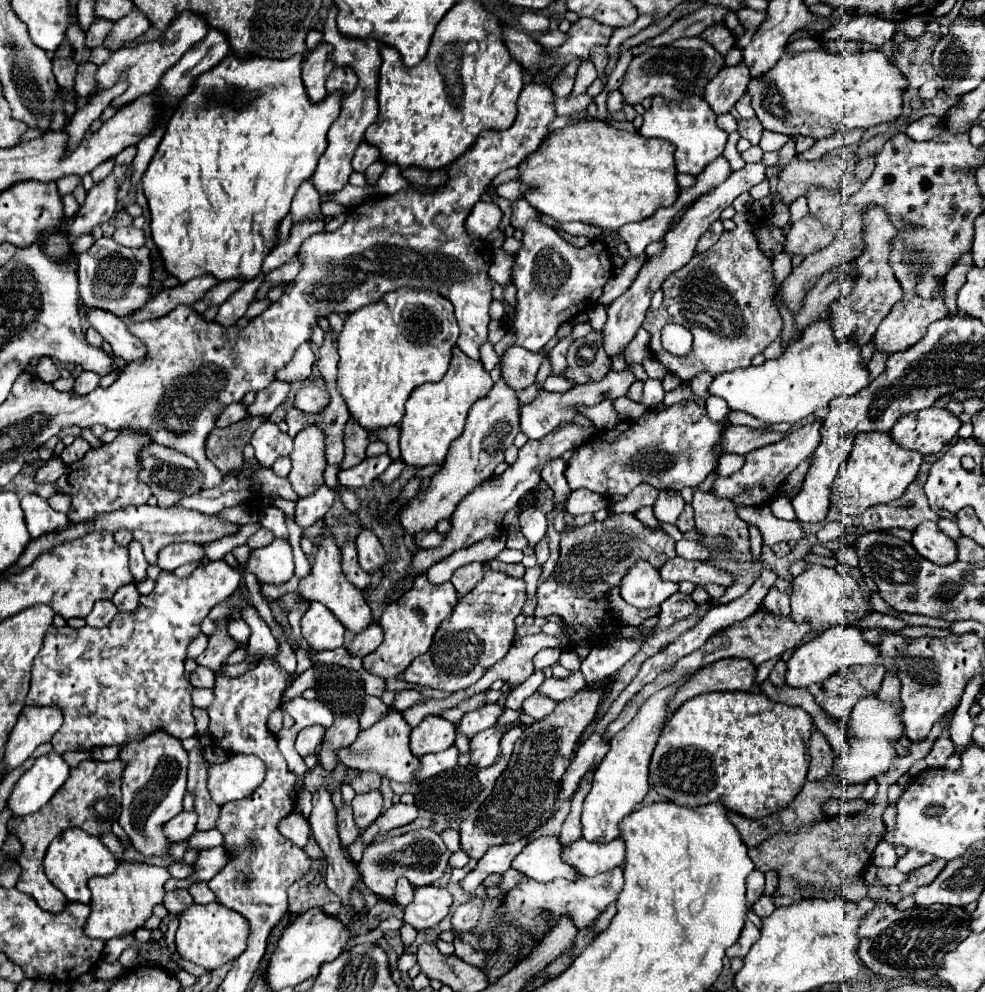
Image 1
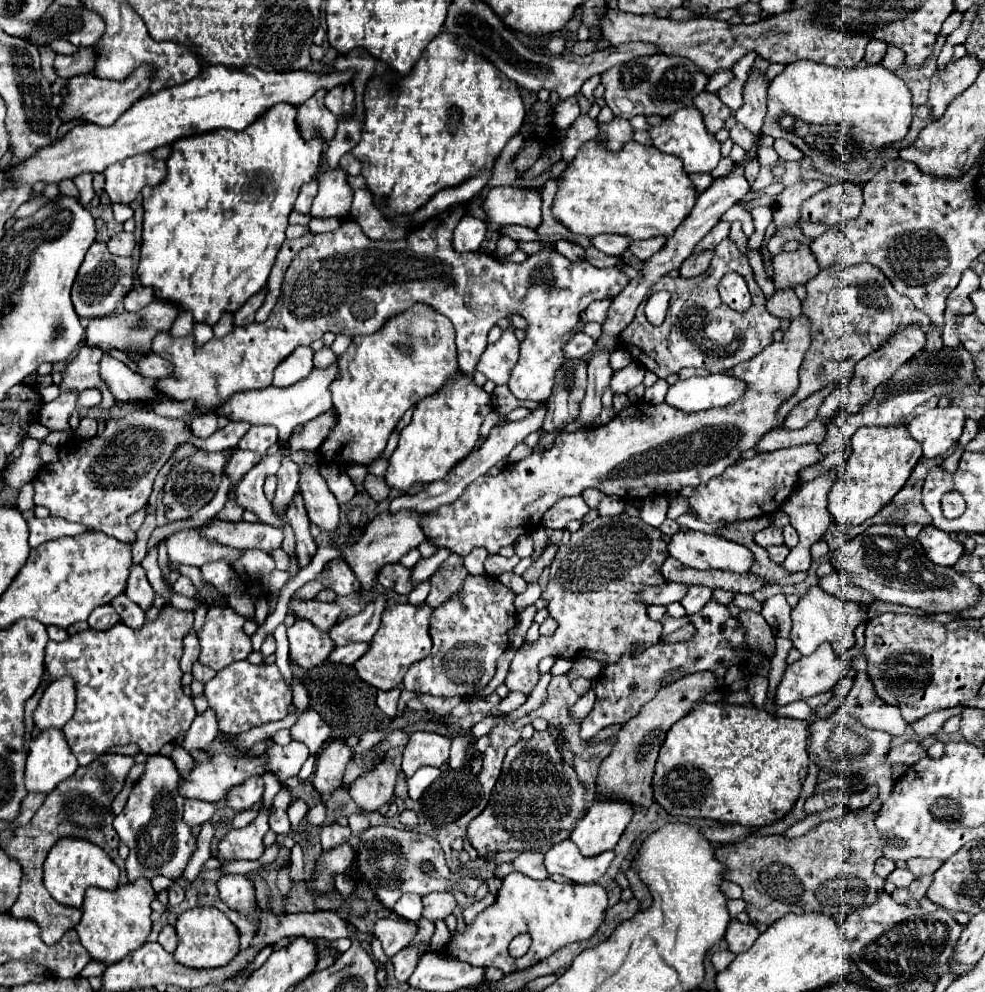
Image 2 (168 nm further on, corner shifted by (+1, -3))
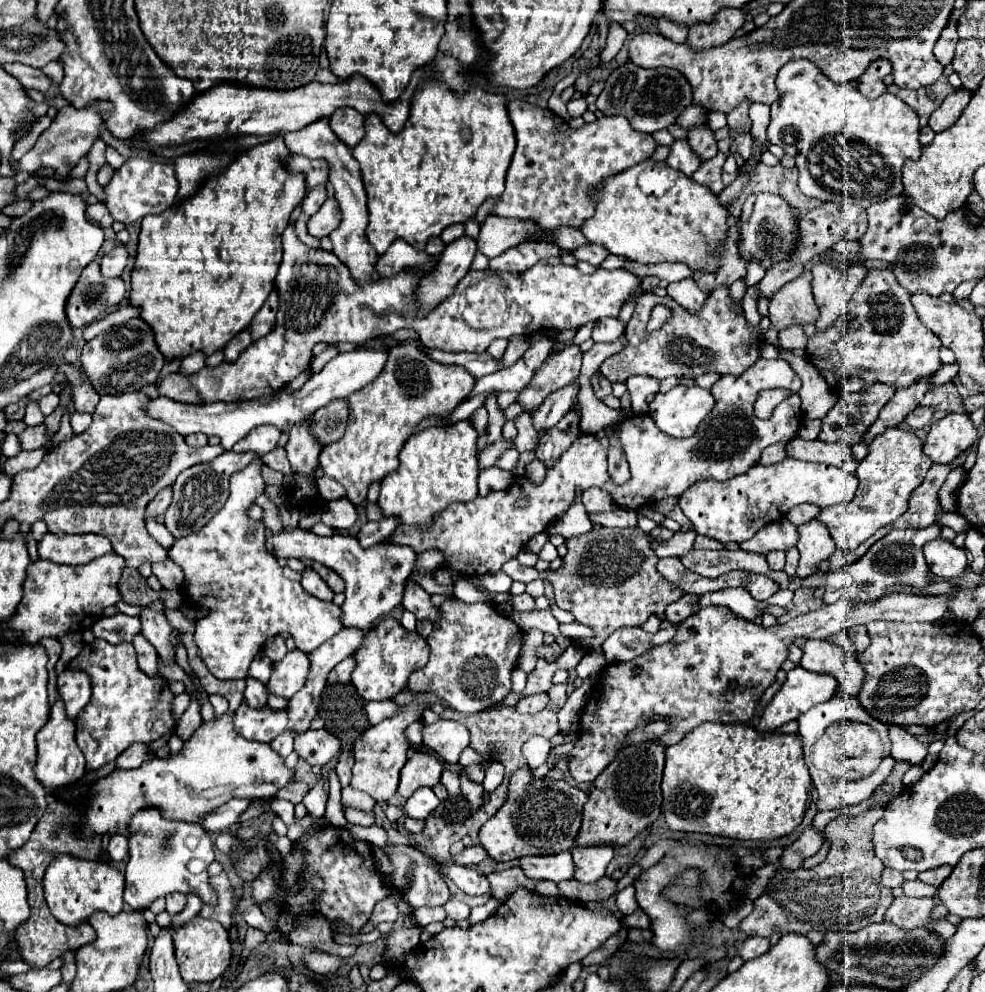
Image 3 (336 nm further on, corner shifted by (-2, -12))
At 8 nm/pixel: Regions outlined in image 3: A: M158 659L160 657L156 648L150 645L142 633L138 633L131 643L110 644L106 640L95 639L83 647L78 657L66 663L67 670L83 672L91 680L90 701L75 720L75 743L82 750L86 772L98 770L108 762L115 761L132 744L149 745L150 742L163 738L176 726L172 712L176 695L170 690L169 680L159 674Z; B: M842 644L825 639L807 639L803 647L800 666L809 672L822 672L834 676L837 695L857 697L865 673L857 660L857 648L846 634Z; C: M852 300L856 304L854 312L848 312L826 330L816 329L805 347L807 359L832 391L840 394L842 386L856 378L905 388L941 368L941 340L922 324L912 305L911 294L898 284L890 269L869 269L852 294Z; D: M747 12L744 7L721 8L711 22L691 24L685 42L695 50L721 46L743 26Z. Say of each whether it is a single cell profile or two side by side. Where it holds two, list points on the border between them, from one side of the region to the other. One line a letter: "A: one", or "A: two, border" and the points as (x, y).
A: two, border (131, 642), (137, 658), (137, 664), (145, 672), (158, 673)
B: one
C: one
D: one

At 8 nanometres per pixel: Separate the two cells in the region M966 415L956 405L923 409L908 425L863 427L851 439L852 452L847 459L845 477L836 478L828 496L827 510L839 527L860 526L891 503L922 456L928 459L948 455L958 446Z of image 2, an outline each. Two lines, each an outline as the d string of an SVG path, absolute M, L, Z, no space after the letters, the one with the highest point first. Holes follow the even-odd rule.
M951 404L944 408L937 406L935 408L923 409L922 414L909 421L906 427L908 434L911 434L915 442L920 443L924 456L931 459L941 455L948 455L949 451L958 446L959 439L964 431L965 422L966 415L963 409Z
M906 425L863 427L851 439L852 452L847 459L845 477L836 478L828 496L827 510L839 527L860 526L891 503L911 472L924 456L920 443L908 434Z

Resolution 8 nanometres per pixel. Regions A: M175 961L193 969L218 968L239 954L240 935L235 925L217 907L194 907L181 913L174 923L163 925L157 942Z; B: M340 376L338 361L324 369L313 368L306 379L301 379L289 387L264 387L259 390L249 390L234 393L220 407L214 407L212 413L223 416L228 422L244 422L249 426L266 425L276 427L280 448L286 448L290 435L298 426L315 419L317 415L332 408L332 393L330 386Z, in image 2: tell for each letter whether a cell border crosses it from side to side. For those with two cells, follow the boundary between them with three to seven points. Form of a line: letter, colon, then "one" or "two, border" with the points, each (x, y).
A: two, border (173, 923), (177, 943), (172, 954)
B: one

